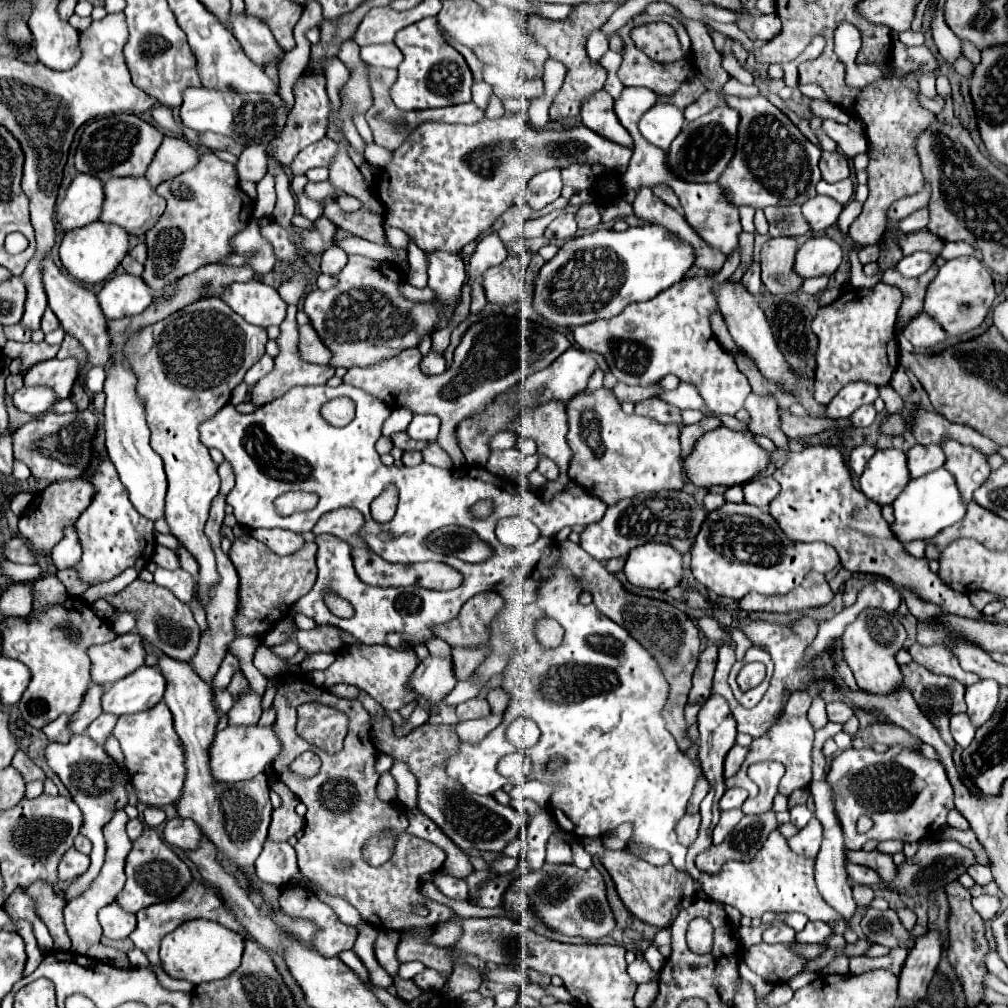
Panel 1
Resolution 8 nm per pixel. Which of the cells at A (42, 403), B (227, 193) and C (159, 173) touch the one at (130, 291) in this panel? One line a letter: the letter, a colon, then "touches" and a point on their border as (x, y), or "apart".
A: apart
B: touches (146, 284)
C: apart

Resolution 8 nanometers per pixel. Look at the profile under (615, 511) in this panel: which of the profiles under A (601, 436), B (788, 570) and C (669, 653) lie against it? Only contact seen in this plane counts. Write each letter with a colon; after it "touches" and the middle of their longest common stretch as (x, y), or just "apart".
A: touches (644, 492)
B: touches (698, 532)
C: touches (589, 554)

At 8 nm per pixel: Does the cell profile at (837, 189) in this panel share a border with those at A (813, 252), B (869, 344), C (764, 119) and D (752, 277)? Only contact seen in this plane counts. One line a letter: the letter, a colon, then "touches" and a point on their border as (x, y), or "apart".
A: apart
B: apart
C: touches (815, 187)
D: apart

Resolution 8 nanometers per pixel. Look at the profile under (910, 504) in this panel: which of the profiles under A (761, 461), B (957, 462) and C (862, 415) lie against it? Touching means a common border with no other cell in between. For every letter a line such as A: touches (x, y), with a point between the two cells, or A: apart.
A: apart
B: touches (956, 485)
C: apart

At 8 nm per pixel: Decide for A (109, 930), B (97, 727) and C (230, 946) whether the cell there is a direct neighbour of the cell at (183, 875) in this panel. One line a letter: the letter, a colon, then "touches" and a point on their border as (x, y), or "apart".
A: touches (123, 909)
B: apart
C: apart

